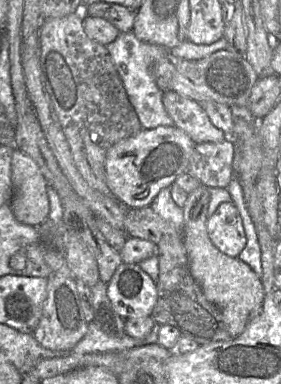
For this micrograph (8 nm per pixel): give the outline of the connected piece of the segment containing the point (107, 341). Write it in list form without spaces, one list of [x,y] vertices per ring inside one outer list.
[[[90,322],[88,324],[88,330],[85,336],[78,342],[78,344],[71,349],[70,351],[59,351],[59,352],[70,352],[72,354],[76,355],[83,355],[83,354],[89,354],[89,353],[95,353],[95,352],[119,352],[123,350],[132,349],[135,347],[144,346],[147,344],[154,344],[158,343],[158,334],[160,330],[161,324],[158,324],[157,322],[154,322],[153,329],[151,333],[143,338],[143,339],[136,339],[128,334],[123,335],[122,337],[113,337],[105,332],[103,332],[96,324],[95,322]]]

